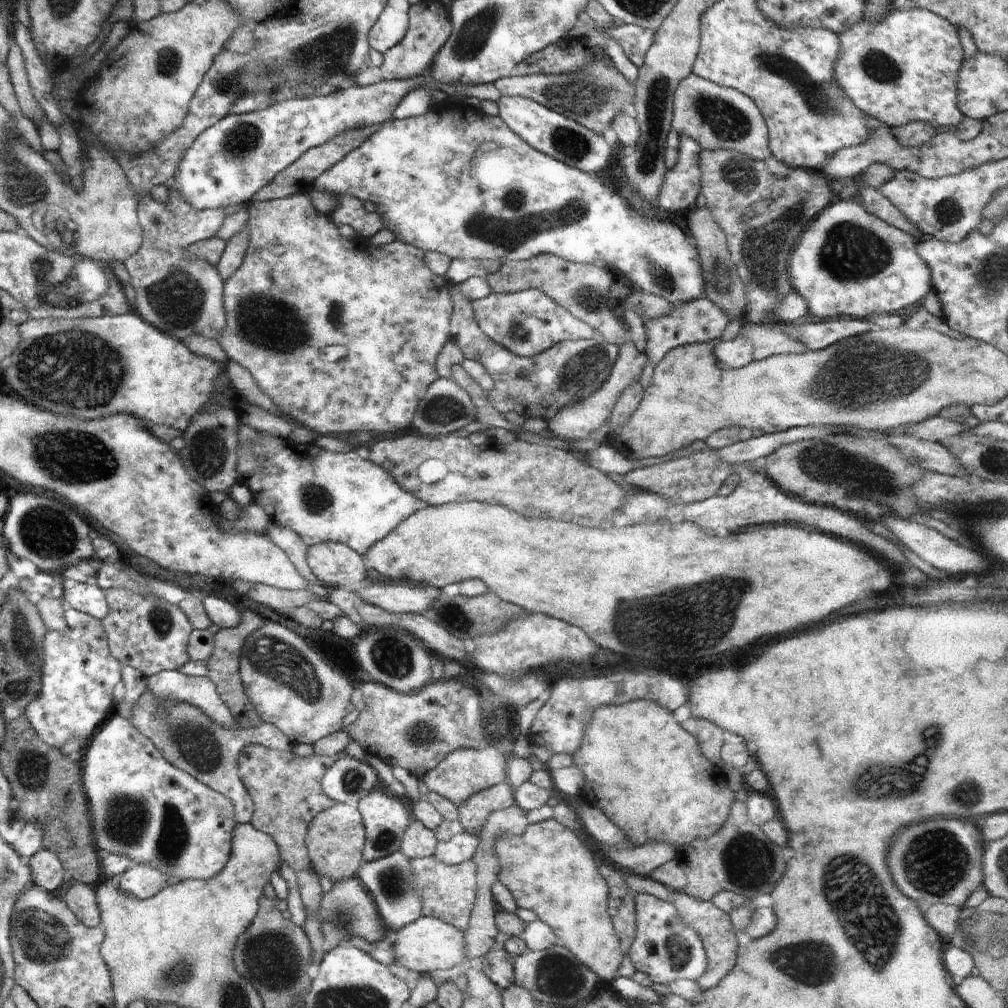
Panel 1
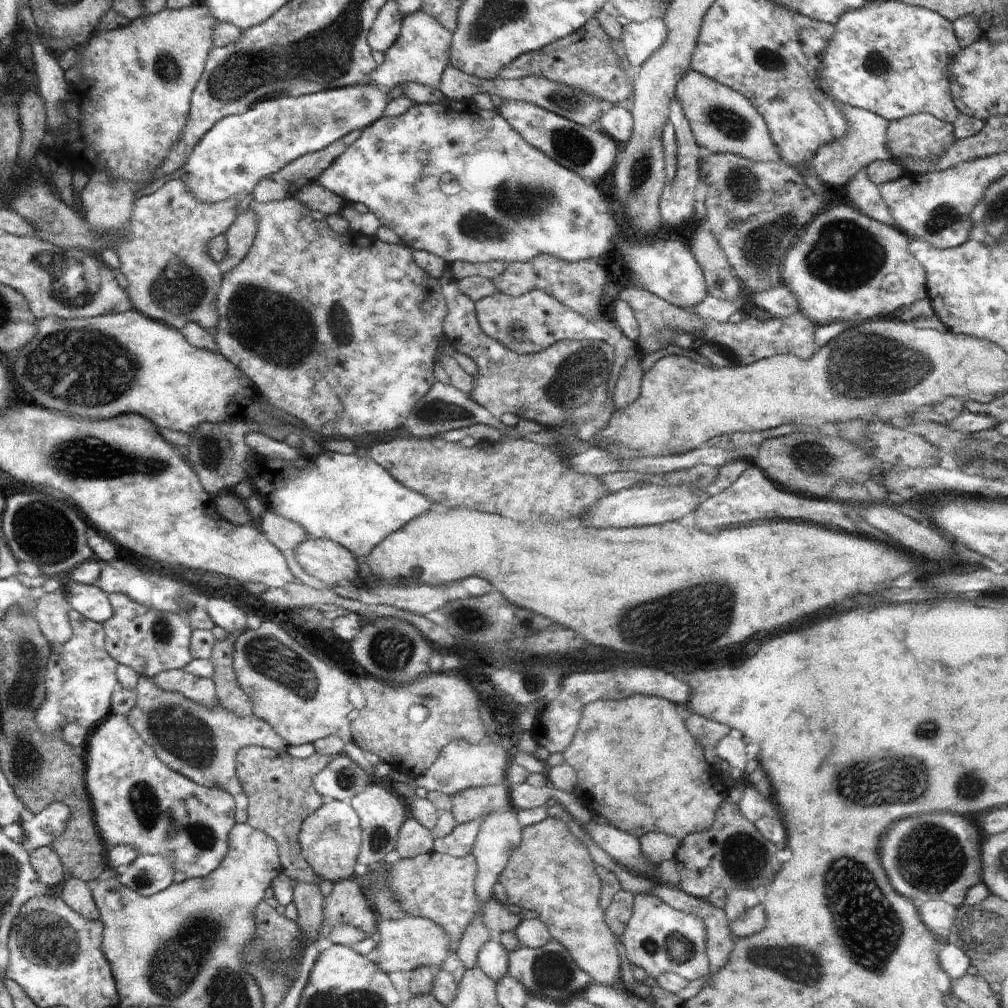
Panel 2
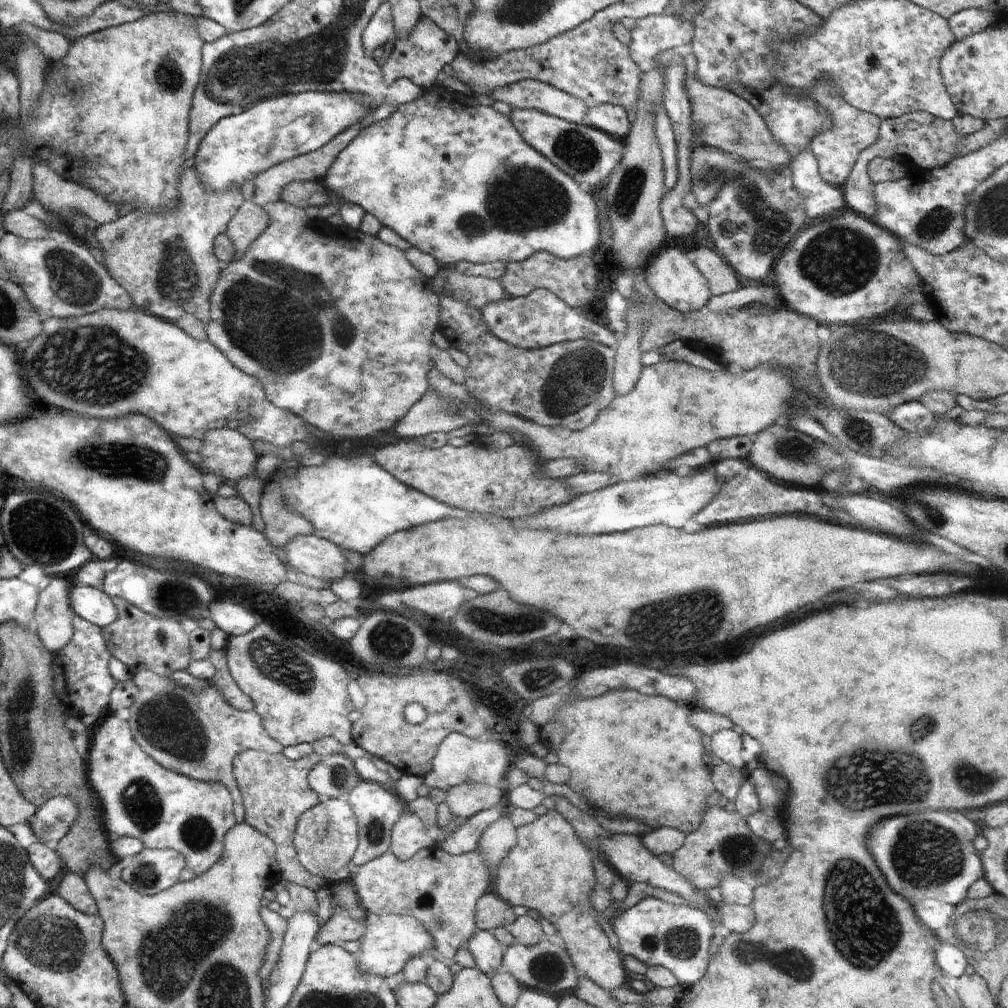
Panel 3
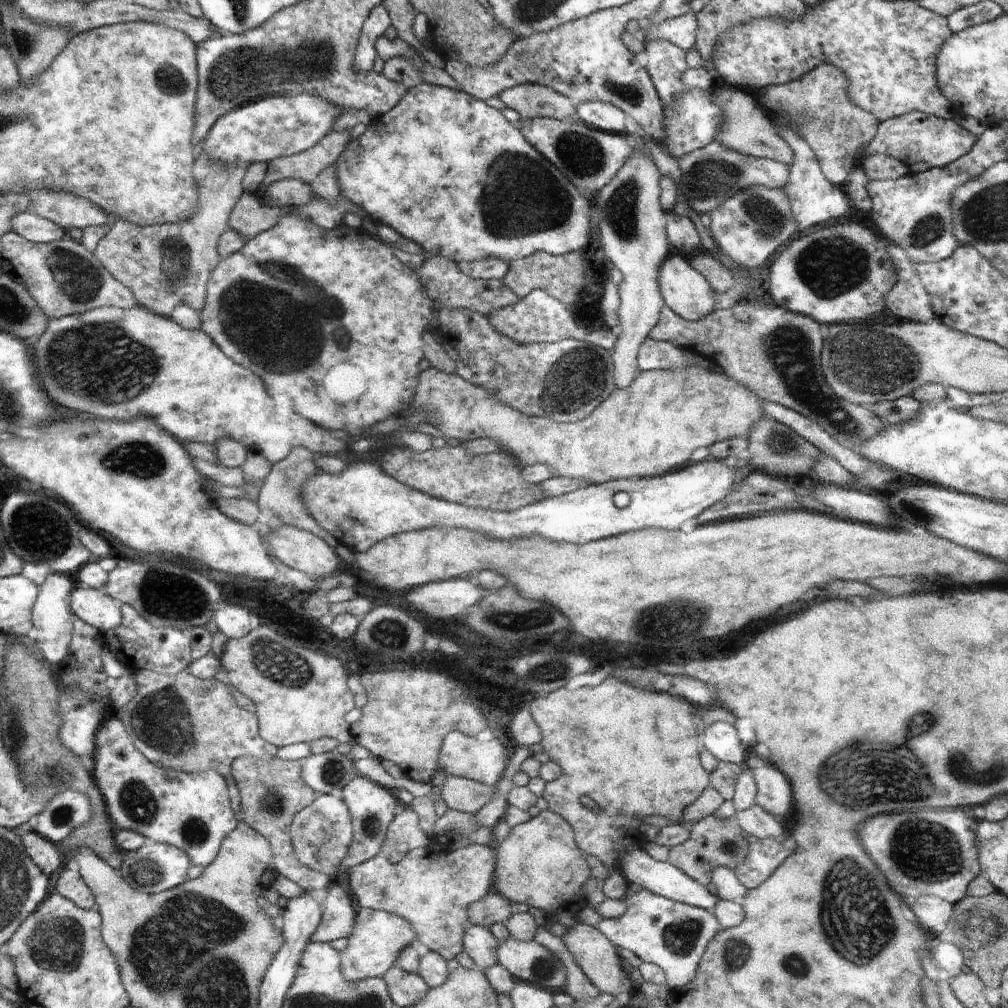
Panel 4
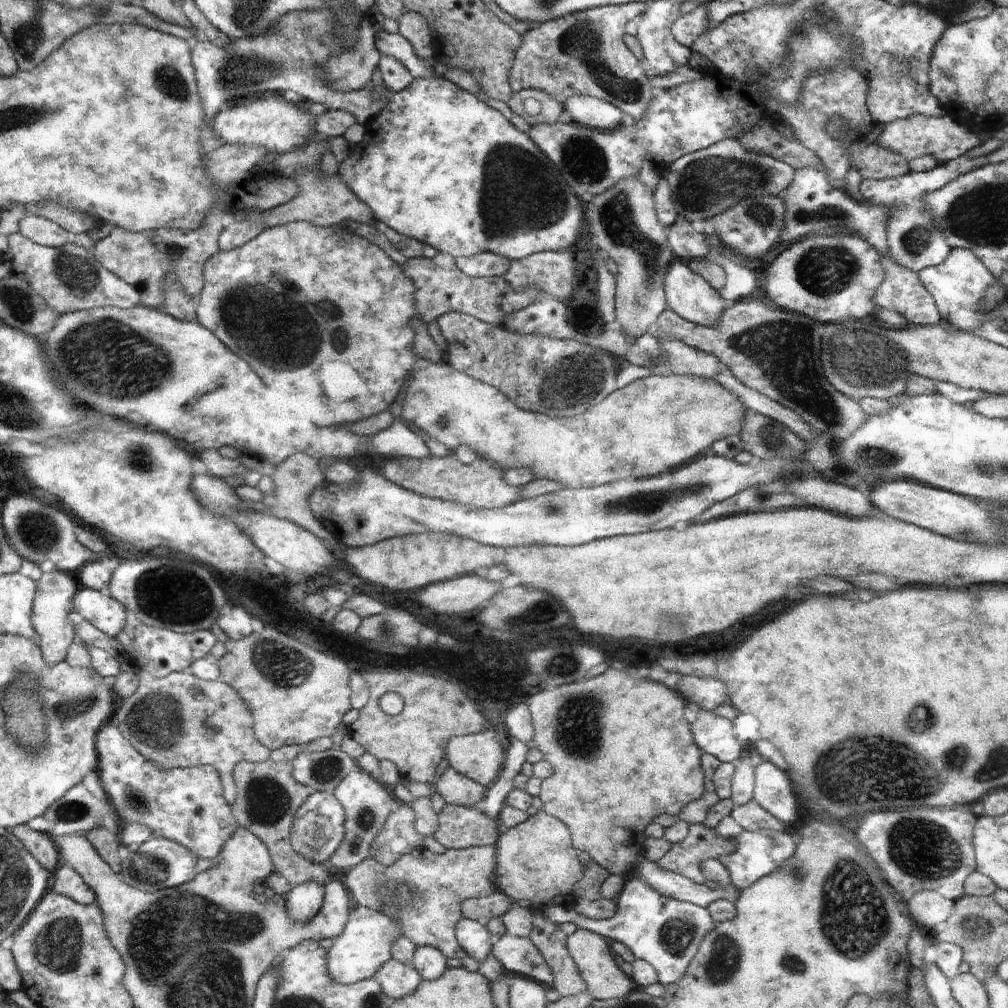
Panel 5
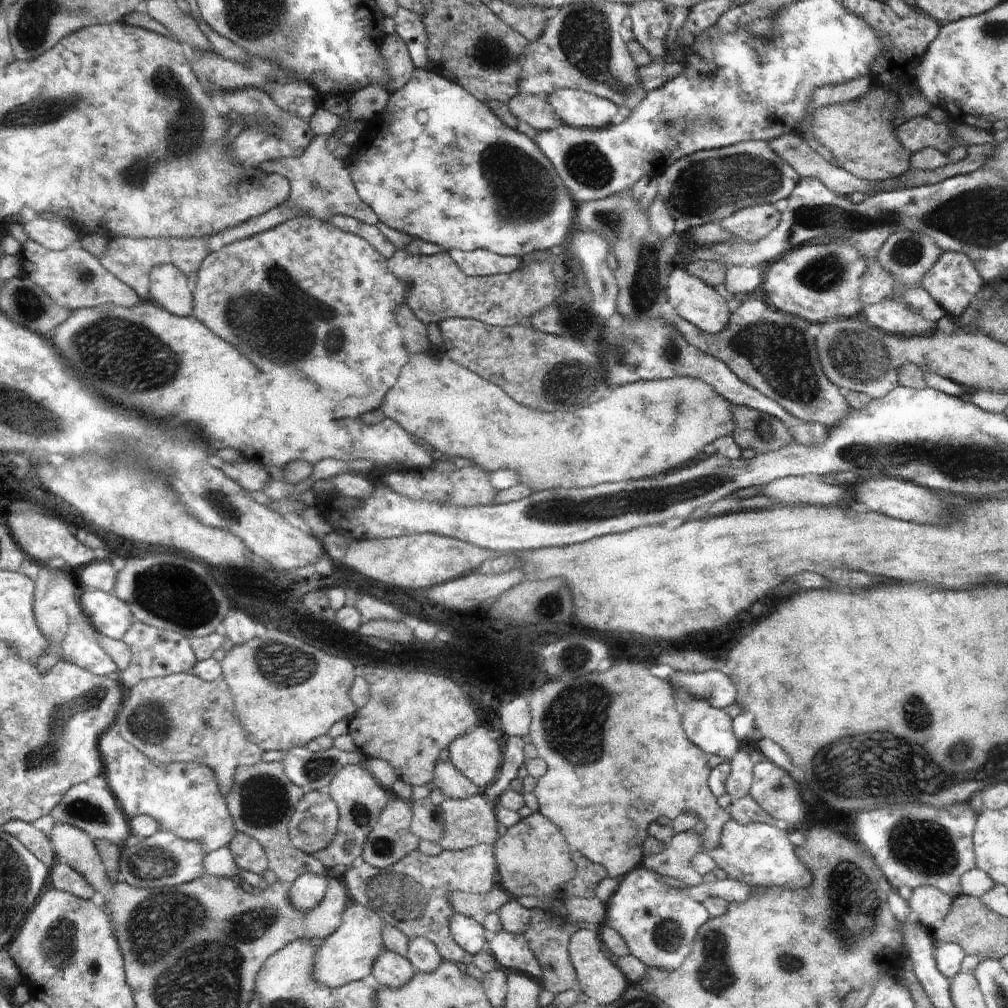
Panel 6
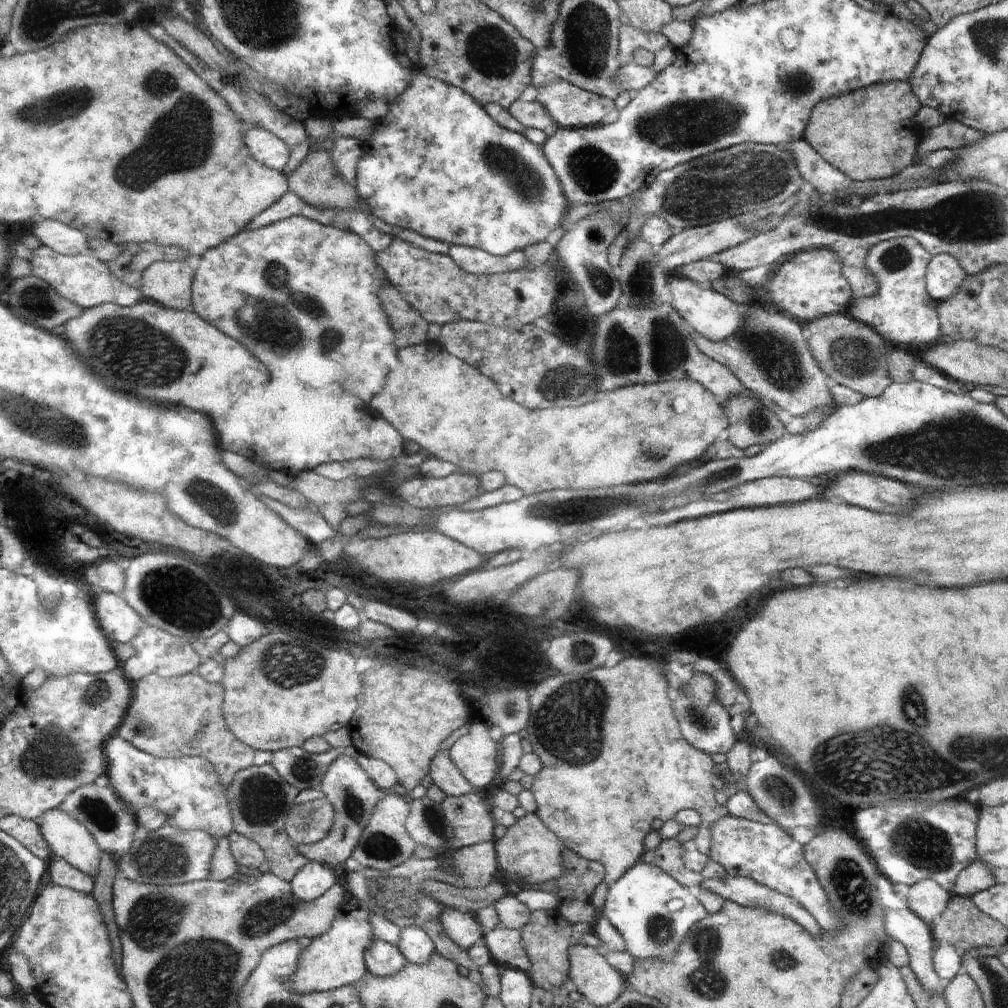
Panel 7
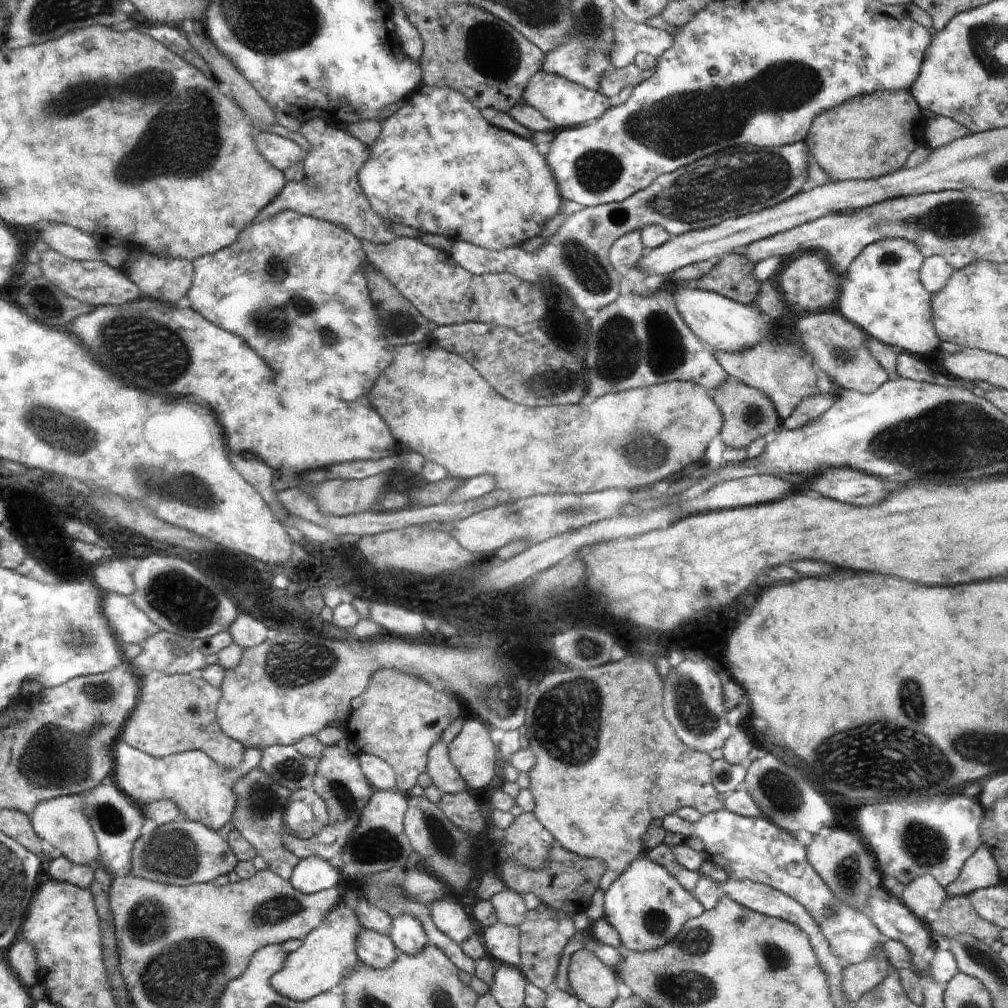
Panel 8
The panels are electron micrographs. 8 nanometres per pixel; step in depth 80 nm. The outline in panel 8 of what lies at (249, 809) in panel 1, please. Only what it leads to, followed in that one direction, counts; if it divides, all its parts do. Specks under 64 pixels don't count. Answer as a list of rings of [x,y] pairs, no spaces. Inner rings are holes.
[[[158,670],[154,674],[146,674],[142,682],[144,690],[140,690],[140,706],[131,712],[132,718],[128,718],[126,726],[120,736],[120,740],[132,747],[136,746],[138,750],[144,750],[146,754],[152,754],[153,757],[170,757],[176,753],[186,753],[188,751],[202,751],[208,754],[210,758],[216,758],[220,766],[225,769],[238,767],[245,756],[244,745],[241,742],[232,740],[220,726],[217,718],[218,704],[223,696],[220,688],[212,686],[200,675],[191,673],[176,673],[167,675]]]

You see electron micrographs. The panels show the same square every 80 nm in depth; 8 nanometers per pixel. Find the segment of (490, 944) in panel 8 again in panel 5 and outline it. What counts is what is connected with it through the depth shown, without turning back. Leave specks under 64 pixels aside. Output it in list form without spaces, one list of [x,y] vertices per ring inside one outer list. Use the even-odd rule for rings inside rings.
[[[506,932],[493,940],[491,954],[510,972],[522,974],[545,987],[553,981],[552,969],[528,937],[515,937]]]

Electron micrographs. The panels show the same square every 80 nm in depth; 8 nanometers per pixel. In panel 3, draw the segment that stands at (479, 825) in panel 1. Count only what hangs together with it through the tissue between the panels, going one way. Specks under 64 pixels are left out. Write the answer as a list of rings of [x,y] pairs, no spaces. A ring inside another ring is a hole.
[[[465,782],[446,791],[446,804],[454,817],[469,819],[484,808],[492,808],[502,800],[502,789],[492,785]]]

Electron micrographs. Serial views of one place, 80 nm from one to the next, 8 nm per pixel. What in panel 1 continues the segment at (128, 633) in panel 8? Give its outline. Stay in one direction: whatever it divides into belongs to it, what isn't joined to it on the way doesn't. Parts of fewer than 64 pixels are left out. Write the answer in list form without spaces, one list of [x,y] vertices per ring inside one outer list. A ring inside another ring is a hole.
[[[93,582],[77,583],[64,591],[63,602],[65,607],[82,611],[101,619],[109,611],[105,592]]]

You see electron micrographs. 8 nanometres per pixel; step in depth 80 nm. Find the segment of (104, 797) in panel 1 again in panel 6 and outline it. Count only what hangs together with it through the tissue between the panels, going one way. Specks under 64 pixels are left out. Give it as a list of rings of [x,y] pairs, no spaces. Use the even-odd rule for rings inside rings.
[[[114,727],[108,728],[100,736],[99,751],[104,764],[102,775],[128,820],[139,815],[151,816],[158,823],[160,831],[171,832],[187,841],[198,841],[206,855],[228,847],[234,840],[237,828],[232,824],[233,815],[227,806],[226,796],[219,790],[218,778],[211,767],[195,762],[156,763],[132,746]]]

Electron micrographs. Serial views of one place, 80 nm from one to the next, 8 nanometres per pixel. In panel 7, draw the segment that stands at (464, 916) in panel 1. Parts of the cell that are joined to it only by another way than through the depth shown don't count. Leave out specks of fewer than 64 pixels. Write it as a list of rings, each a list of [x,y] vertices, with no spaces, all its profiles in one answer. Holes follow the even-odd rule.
[[[488,841],[477,845],[468,845],[456,849],[453,853],[444,853],[431,859],[412,856],[402,865],[385,871],[368,868],[360,868],[356,872],[350,871],[347,874],[345,885],[370,913],[384,916],[401,929],[419,928],[433,940],[436,953],[470,970],[476,968],[470,955],[446,934],[440,922],[442,911],[446,907],[425,889],[425,883],[436,881],[453,887],[481,889],[492,882],[494,872],[498,870],[498,867],[495,843]]]

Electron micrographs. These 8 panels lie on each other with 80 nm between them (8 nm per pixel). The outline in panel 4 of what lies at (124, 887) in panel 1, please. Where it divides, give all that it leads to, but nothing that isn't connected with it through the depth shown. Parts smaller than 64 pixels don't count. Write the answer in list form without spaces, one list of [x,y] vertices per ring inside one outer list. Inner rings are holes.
[[[146,842],[131,854],[127,854],[124,864],[119,868],[121,877],[128,885],[144,893],[162,893],[174,889],[187,880],[188,868],[192,865],[189,856],[179,848],[164,843]]]

